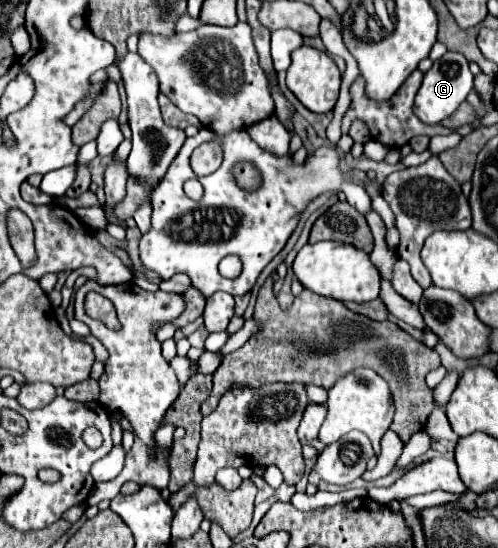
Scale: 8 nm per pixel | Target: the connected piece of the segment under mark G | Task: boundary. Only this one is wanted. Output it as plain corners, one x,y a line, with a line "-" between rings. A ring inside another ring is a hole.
445,52
439,60
435,60
433,68
425,74
423,84
415,96
413,112
425,124
439,124
441,120
449,118
461,102
465,102
467,94
473,90
473,74
469,70
469,62
459,52

